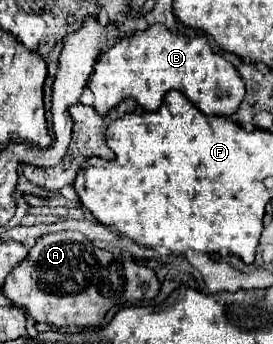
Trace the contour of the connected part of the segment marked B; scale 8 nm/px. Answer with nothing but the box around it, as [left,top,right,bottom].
[88,23,244,117]

